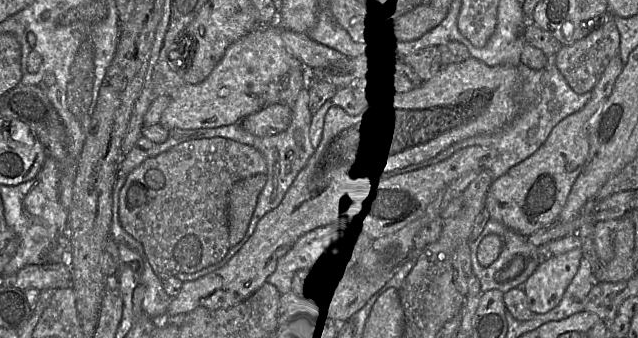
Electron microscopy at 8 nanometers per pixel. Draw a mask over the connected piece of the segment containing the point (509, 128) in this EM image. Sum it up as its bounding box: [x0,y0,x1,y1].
[458,54,591,180]

